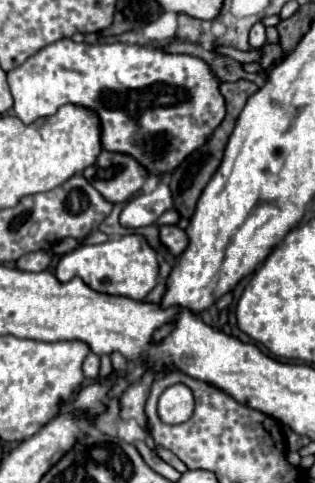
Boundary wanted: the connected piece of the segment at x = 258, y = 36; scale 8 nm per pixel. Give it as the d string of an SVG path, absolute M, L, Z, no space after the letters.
M256 22L254 26L252 26L252 30L250 30L250 46L254 48L254 50L258 50L258 48L262 48L266 44L266 28L262 26L262 22Z

